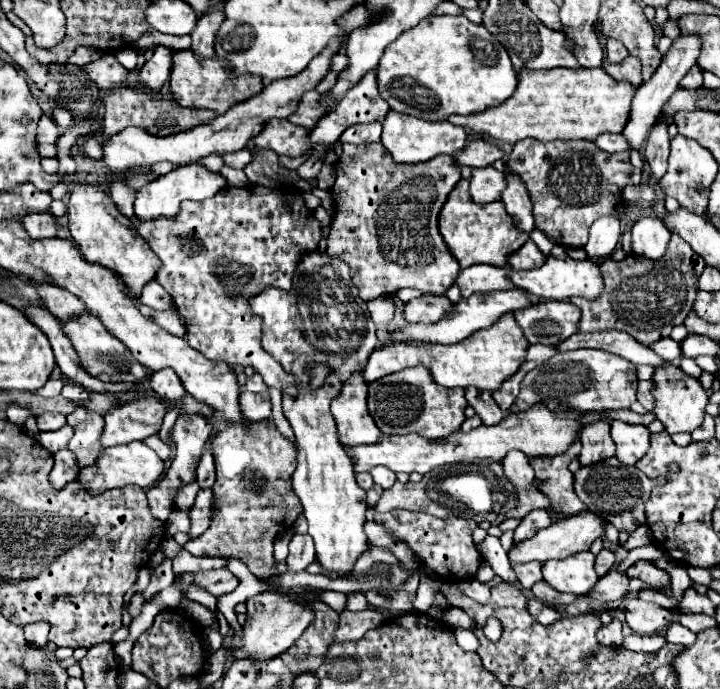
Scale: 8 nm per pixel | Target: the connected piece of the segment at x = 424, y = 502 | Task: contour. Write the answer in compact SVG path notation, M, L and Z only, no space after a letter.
M430 474L424 476L420 484L396 482L392 488L384 490L384 494L380 496L374 510L376 512L390 512L394 508L402 508L402 510L412 510L412 512L428 512L428 514L438 516L438 518L446 518L448 514L458 514L458 510L438 506L436 502L432 502L428 498L428 494L424 490L428 480L430 480Z

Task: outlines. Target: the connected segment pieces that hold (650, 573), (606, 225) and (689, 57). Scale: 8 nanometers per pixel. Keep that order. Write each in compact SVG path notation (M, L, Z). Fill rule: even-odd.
M638 560L628 568L628 576L638 578L656 590L670 586L670 574L653 565L648 560Z
M606 216L606 218L596 220L590 228L588 244L584 246L590 260L608 258L618 248L620 234L622 234L622 222L618 218Z
M680 36L680 38L676 38L672 42L670 50L666 52L666 56L662 58L662 64L658 66L654 76L636 90L636 96L632 100L632 116L630 116L630 120L628 120L628 124L622 132L628 140L628 144L632 144L632 150L642 150L642 146L646 142L646 136L648 136L652 124L656 122L658 112L668 102L668 98L678 90L678 84L684 78L684 74L696 64L698 54L700 54L700 38L698 36Z

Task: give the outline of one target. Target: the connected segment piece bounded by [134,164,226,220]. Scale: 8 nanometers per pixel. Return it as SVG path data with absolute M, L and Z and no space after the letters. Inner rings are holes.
M186 164L184 168L176 168L142 186L136 194L134 212L136 212L136 218L140 220L156 220L156 216L176 216L182 200L206 200L216 192L220 192L224 186L226 186L226 180L224 176L220 176L220 172L212 172L200 164Z

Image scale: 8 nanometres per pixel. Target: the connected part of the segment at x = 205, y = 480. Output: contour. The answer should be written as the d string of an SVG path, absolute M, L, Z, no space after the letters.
M204 452L198 468L196 468L196 482L200 488L212 488L212 484L216 482L216 474L214 474L214 458L212 452Z

